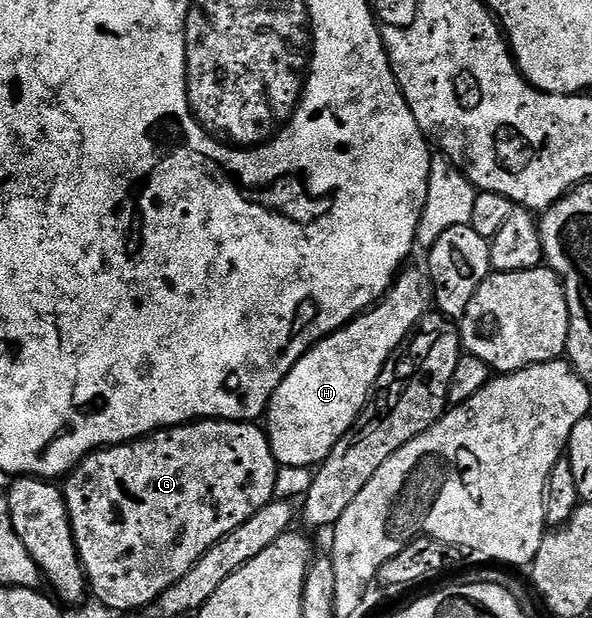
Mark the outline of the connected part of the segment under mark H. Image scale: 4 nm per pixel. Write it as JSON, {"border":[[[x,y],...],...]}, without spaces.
{"border":[[[409,269],[399,272],[390,287],[390,292],[373,309],[367,309],[353,321],[349,321],[345,327],[329,333],[323,341],[309,349],[298,360],[296,367],[288,371],[280,387],[276,387],[276,391],[270,396],[270,407],[266,410],[264,428],[266,436],[270,438],[272,455],[279,466],[309,469],[321,465],[336,447],[336,443],[340,443],[342,436],[353,427],[358,416],[367,408],[382,368],[405,343],[410,332],[418,325],[418,320],[428,312],[427,282],[424,277],[422,282],[422,277],[416,270]]]}

